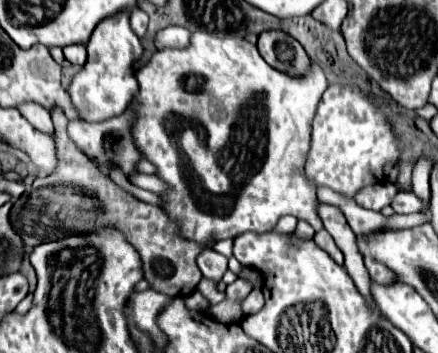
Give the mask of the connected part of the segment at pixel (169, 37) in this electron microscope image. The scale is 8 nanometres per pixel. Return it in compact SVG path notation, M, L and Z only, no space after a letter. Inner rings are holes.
M166 27L158 31L156 35L156 47L158 49L170 49L170 47L186 47L190 45L192 31L186 27Z

